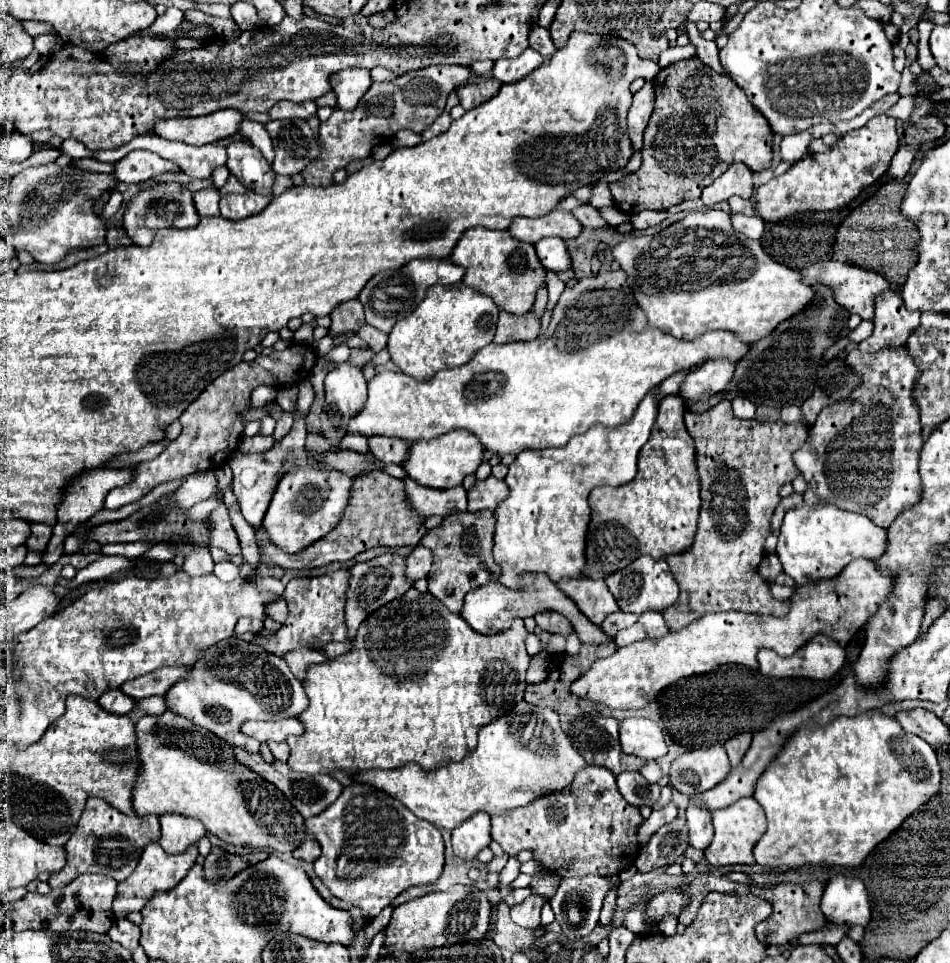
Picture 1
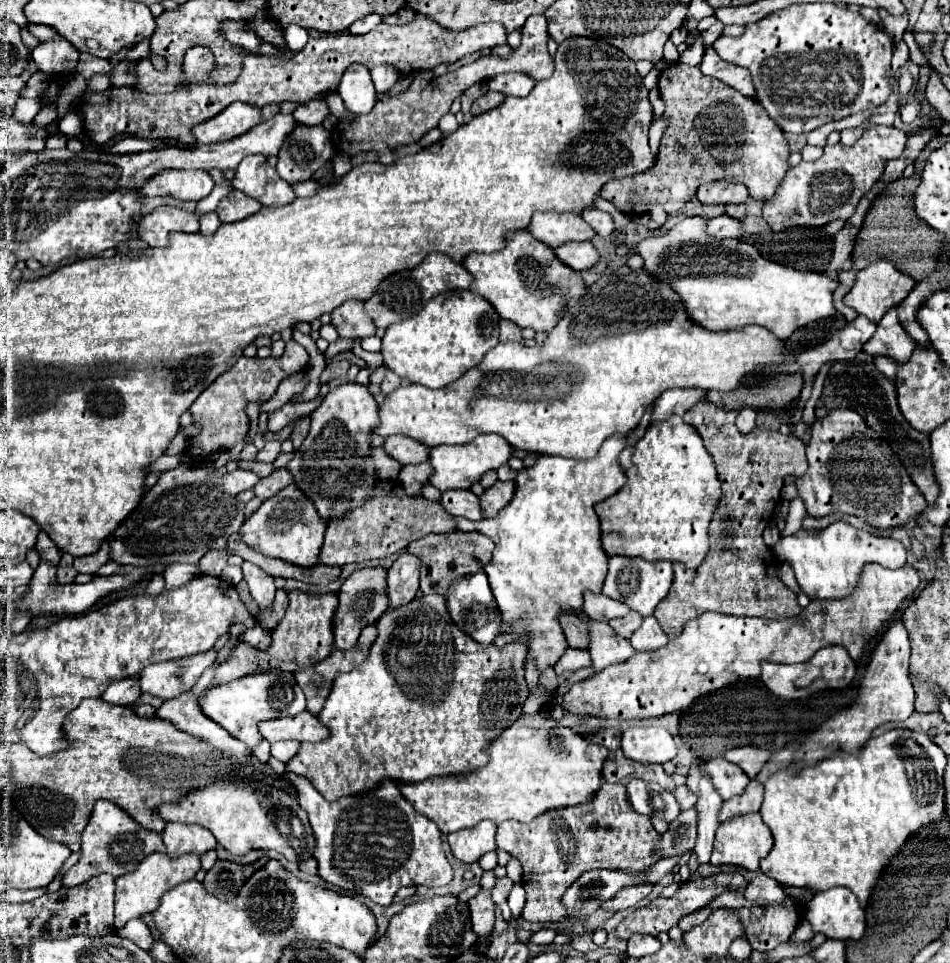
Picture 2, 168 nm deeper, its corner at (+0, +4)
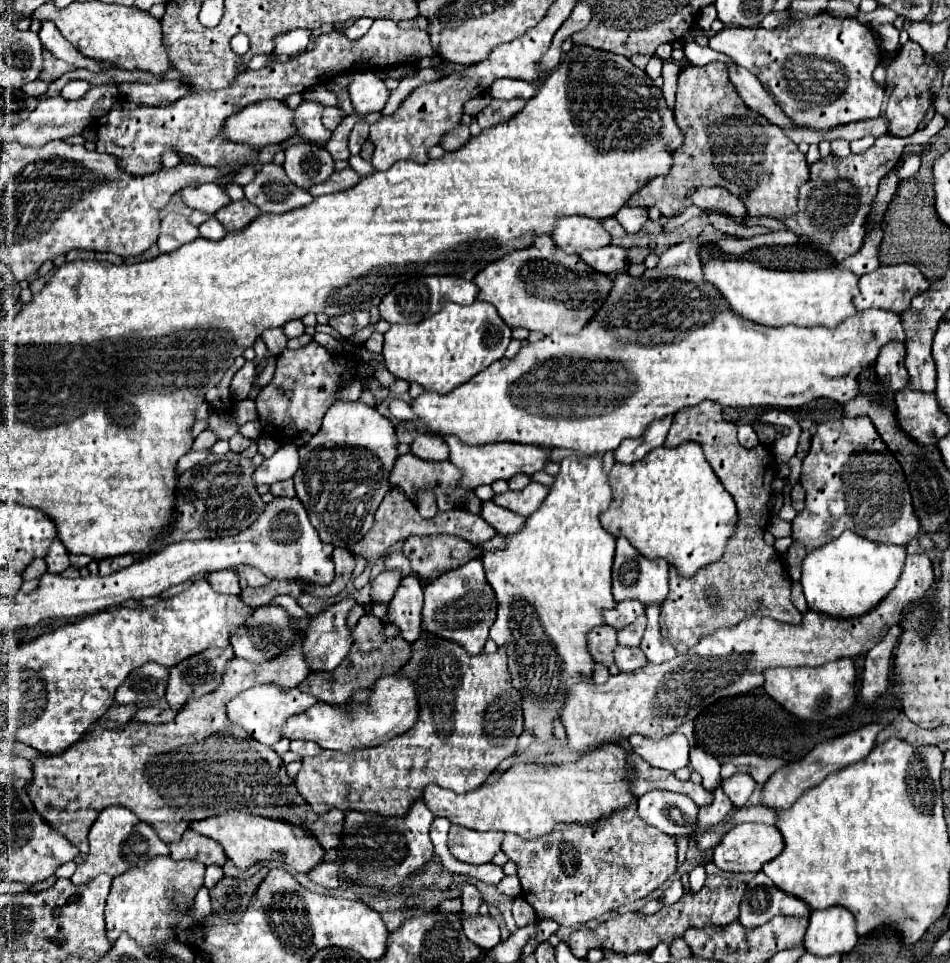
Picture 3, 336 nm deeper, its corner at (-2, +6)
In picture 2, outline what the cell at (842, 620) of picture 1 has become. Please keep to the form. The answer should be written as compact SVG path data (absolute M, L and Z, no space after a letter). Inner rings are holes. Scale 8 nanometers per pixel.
M866 564L860 572L860 582L854 588L852 596L846 596L842 600L812 600L800 616L788 618L788 620L770 620L770 618L744 618L744 616L730 616L730 614L716 614L706 612L700 618L688 620L682 634L672 638L666 646L654 650L654 652L634 652L630 660L624 660L622 664L610 664L602 672L576 682L566 694L564 694L564 710L576 712L576 714L590 714L590 716L604 716L604 718L620 718L620 720L632 720L632 718L650 718L650 716L662 716L668 712L678 712L688 708L698 696L720 690L722 686L738 680L738 678L756 678L760 672L760 662L770 660L778 664L794 664L808 660L816 650L830 644L840 644L848 650L848 654L856 660L860 658L866 642L870 636L874 636L878 630L886 626L886 622L892 618L892 614L898 610L904 598L912 596L920 586L918 572L904 564L902 568L888 570L880 564Z

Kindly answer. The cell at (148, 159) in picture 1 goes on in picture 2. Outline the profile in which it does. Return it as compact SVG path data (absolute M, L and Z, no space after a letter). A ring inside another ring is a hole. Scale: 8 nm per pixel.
M170 170L160 172L158 176L150 176L142 188L138 188L138 196L176 196L180 200L202 200L214 188L214 180L204 170Z

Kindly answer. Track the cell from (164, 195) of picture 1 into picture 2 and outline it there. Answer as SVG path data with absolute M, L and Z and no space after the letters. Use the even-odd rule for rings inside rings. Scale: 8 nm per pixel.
M158 206L154 212L140 218L138 236L148 246L166 246L168 234L178 232L198 232L200 224L194 212L186 212L176 206Z

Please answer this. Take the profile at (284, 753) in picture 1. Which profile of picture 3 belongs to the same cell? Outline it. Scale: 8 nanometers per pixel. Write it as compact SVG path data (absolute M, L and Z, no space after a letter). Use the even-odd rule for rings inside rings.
M292 740L290 750L300 754L300 756L316 756L316 754L322 752L320 746L316 746L314 742L304 742L304 740Z

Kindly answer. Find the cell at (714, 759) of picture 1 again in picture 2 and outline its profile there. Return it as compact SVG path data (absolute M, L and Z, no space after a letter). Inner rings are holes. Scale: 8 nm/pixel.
M722 756L700 762L700 768L702 772L706 772L706 776L710 776L710 782L714 784L722 800L742 794L750 782L750 778L746 776L746 772L742 772L742 768L738 768L736 764L730 764Z

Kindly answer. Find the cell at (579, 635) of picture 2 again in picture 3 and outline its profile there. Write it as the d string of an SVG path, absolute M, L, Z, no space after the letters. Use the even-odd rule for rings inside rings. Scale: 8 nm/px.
M600 626L588 634L588 648L592 652L592 658L604 666L614 664L612 650L618 646L616 632L610 626Z

